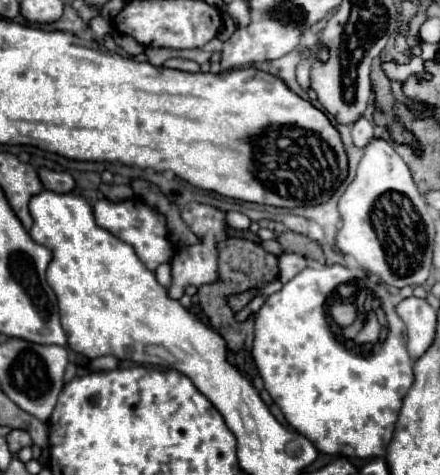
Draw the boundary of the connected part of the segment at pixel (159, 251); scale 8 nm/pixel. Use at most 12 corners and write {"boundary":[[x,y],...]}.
{"boundary":[[98,200],[94,218],[148,270],[170,262],[166,220],[144,202]]}

